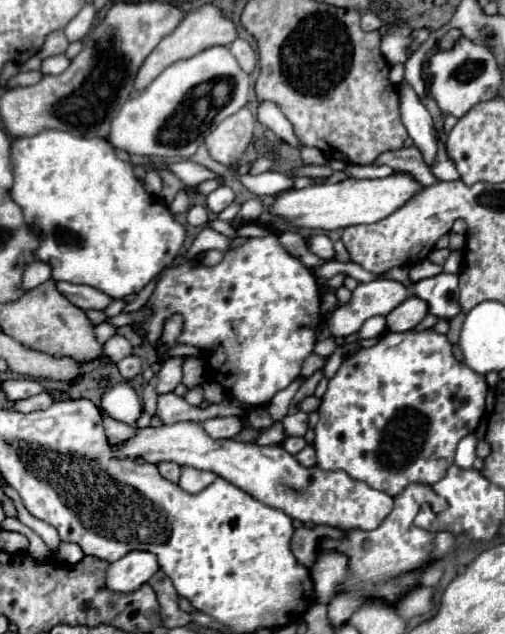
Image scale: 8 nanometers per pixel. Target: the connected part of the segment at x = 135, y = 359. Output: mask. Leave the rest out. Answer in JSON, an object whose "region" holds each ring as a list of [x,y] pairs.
{"region":[[[127,356],[127,358],[123,358],[121,362],[117,362],[117,366],[119,366],[119,372],[121,372],[121,376],[123,378],[135,378],[137,374],[141,374],[141,358],[139,356]]]}

